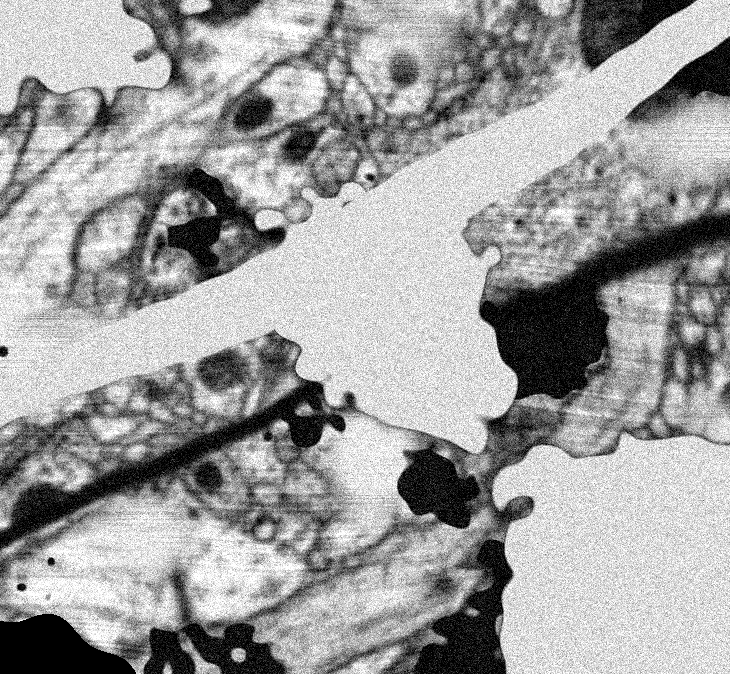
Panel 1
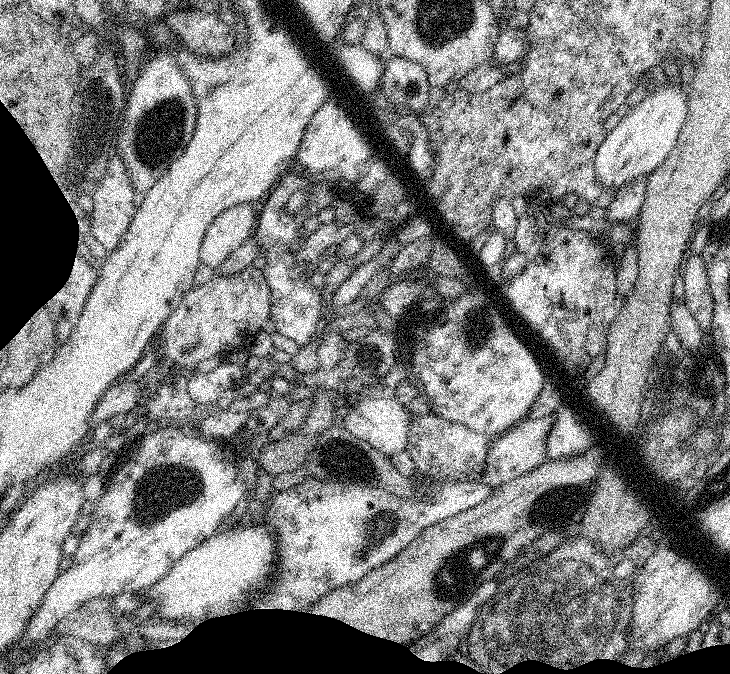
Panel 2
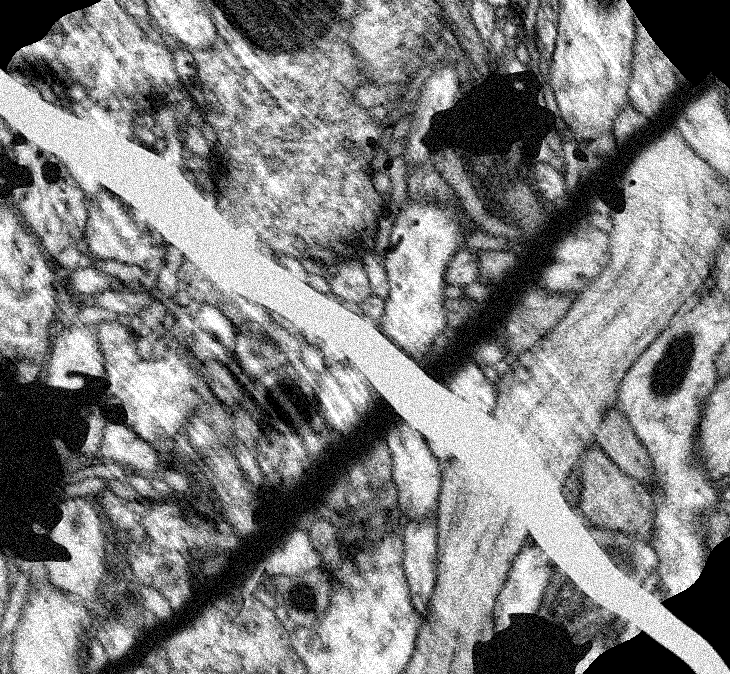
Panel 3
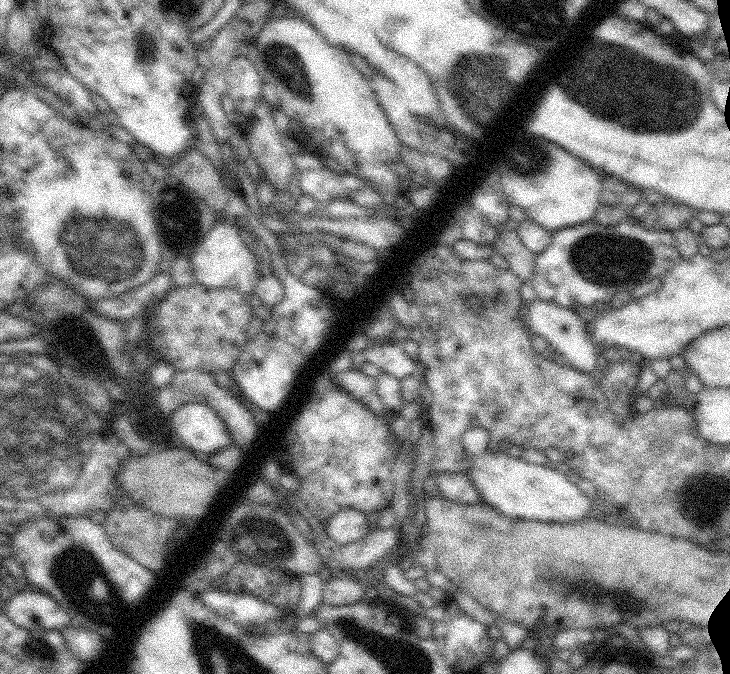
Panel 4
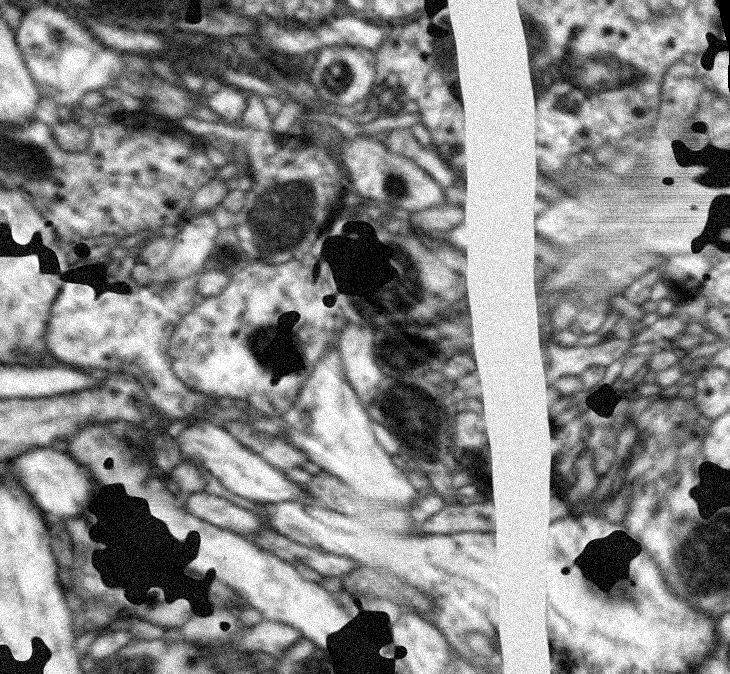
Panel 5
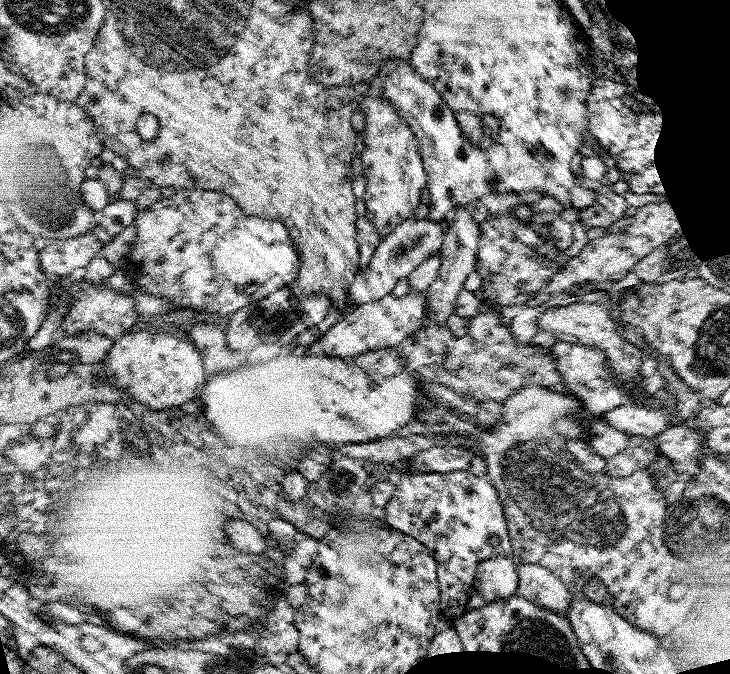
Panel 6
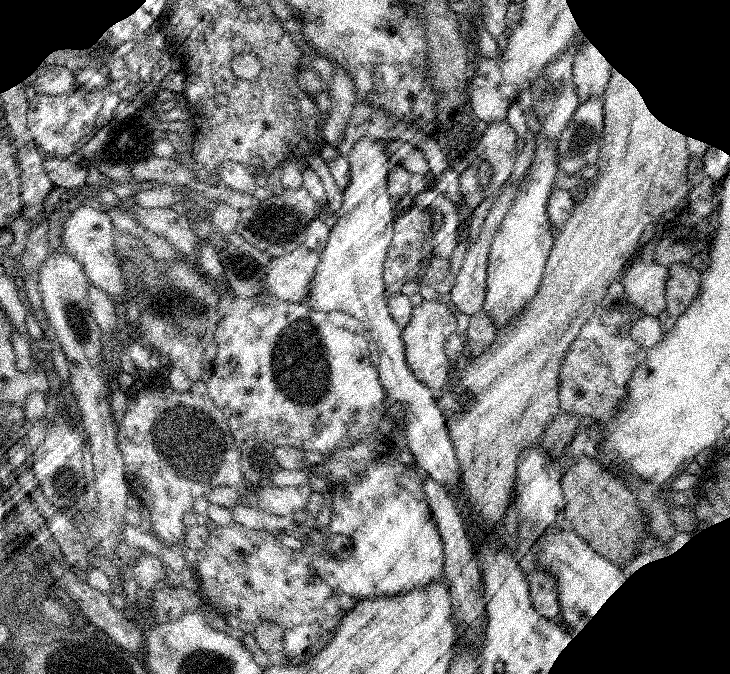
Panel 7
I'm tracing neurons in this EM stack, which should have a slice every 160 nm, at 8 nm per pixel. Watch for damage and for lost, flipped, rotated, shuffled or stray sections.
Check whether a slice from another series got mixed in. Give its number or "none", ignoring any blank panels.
6

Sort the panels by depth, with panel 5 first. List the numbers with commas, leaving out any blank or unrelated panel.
5, 7, 3, 1, 2, 4

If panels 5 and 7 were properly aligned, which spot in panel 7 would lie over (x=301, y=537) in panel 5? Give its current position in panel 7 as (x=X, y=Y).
(x=457, y=260)

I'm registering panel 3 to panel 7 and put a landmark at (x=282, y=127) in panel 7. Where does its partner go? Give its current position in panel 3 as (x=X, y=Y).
(x=321, y=212)

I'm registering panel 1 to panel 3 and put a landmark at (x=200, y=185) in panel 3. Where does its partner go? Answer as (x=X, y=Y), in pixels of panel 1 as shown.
(x=427, y=105)

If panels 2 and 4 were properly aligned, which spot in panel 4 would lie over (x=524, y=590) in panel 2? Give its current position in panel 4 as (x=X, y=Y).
(x=56, y=404)

